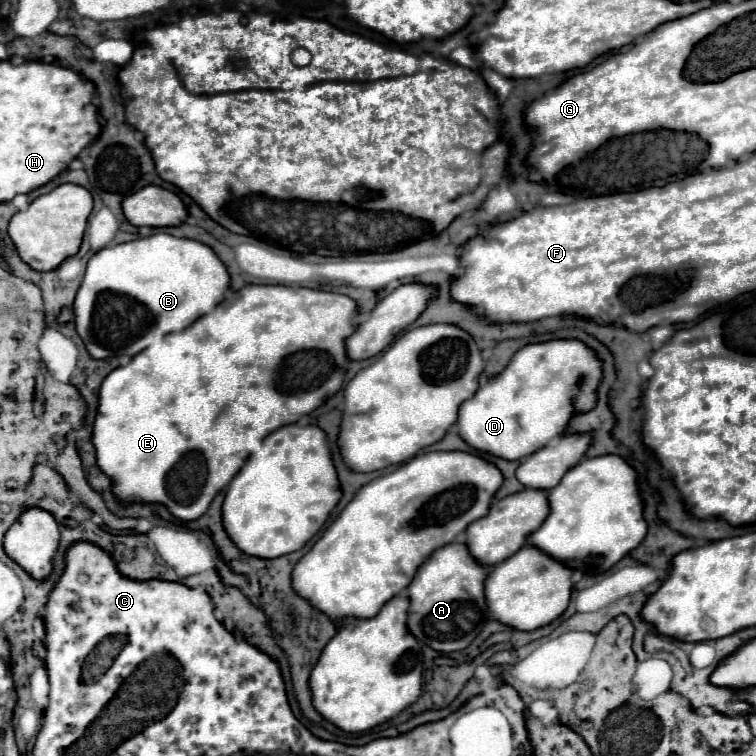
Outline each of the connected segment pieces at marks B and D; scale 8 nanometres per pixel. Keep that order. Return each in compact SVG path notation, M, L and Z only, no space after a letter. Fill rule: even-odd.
M156 233L136 241L108 245L90 257L84 279L78 287L74 299L76 333L84 341L84 347L92 359L118 357L124 355L132 343L148 335L150 329L154 329L158 335L174 333L192 325L196 317L210 313L224 299L228 283L230 275L218 255L208 245L194 239Z
M554 339L526 345L512 357L510 365L494 379L488 379L472 399L460 405L458 435L472 447L506 461L528 457L552 437L564 433L572 411L588 411L596 403L596 387L602 379L602 365L596 353L576 339ZM584 377L578 387L578 379Z

